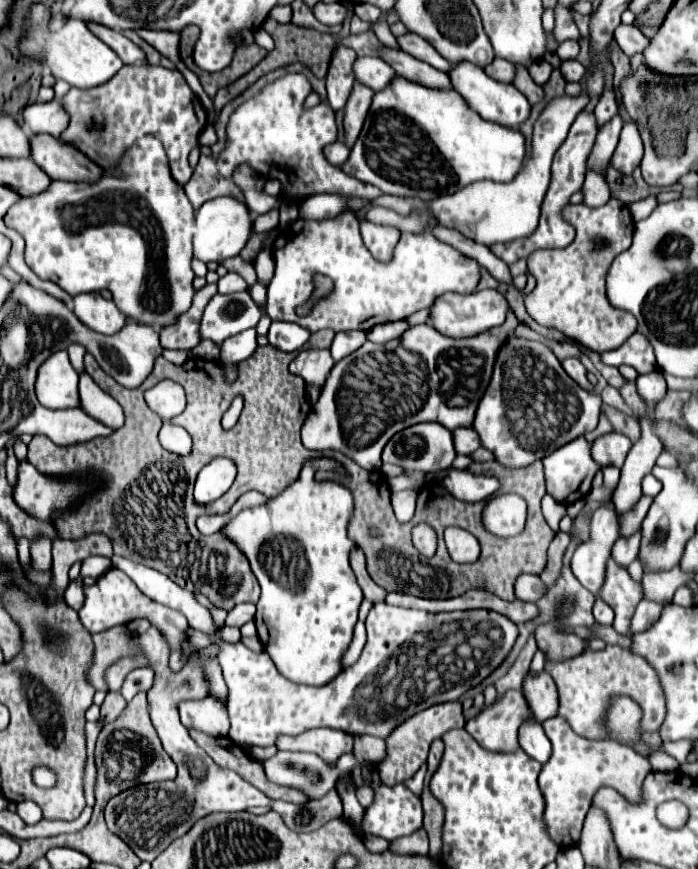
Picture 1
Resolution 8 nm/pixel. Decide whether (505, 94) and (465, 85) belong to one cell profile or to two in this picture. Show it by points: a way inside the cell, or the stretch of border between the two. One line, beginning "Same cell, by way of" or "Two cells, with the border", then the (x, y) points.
Same cell, by way of (467, 79)

